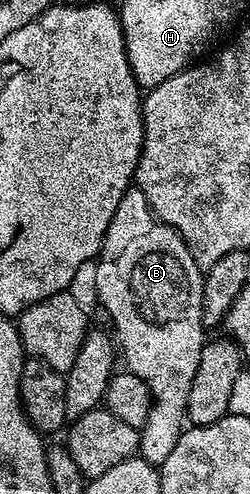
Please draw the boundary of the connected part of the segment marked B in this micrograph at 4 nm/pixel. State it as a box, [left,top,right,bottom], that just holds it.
[94,188,204,467]

